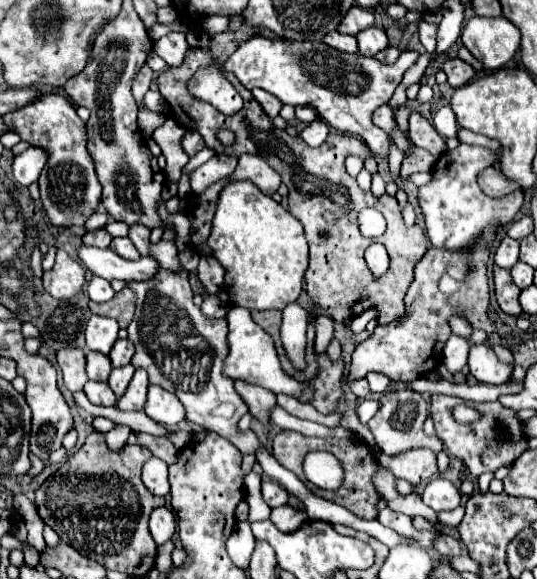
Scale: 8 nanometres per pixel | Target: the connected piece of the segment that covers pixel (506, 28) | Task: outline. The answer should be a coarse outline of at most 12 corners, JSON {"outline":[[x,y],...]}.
{"outline":[[473,16],[461,40],[487,70],[519,50],[507,18]]}

